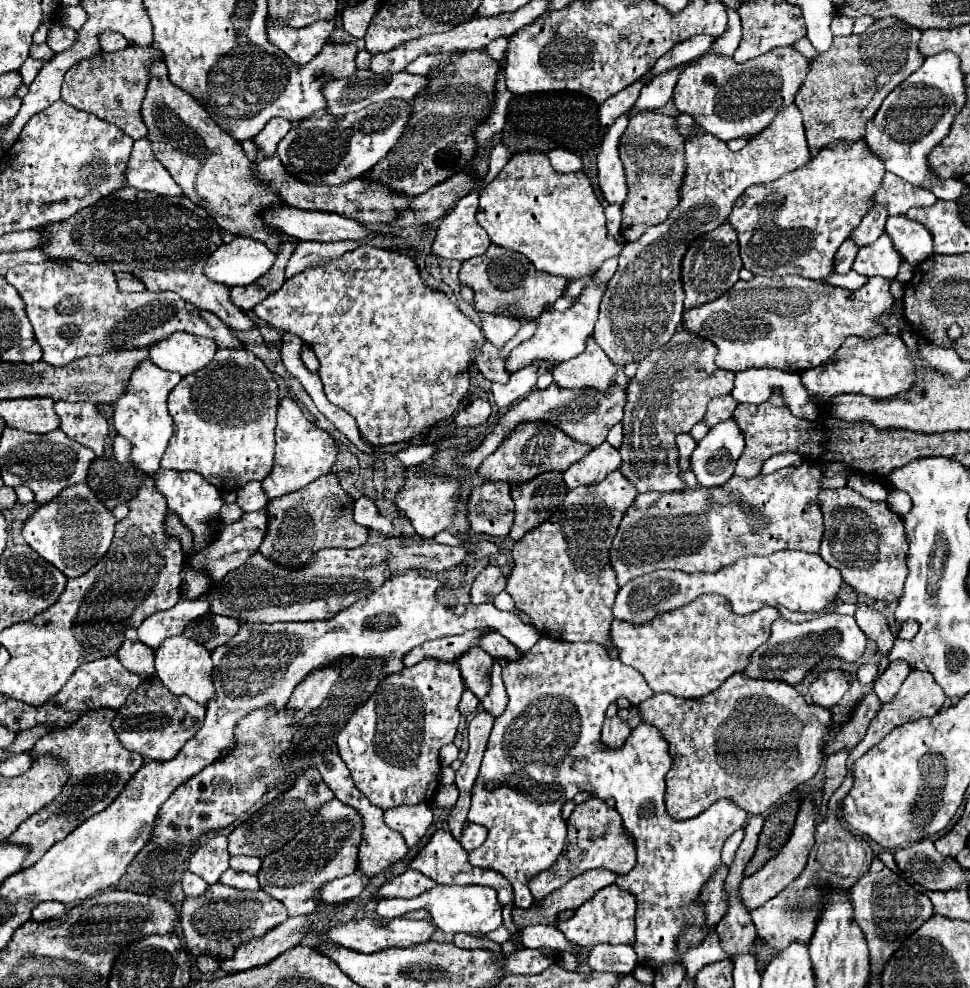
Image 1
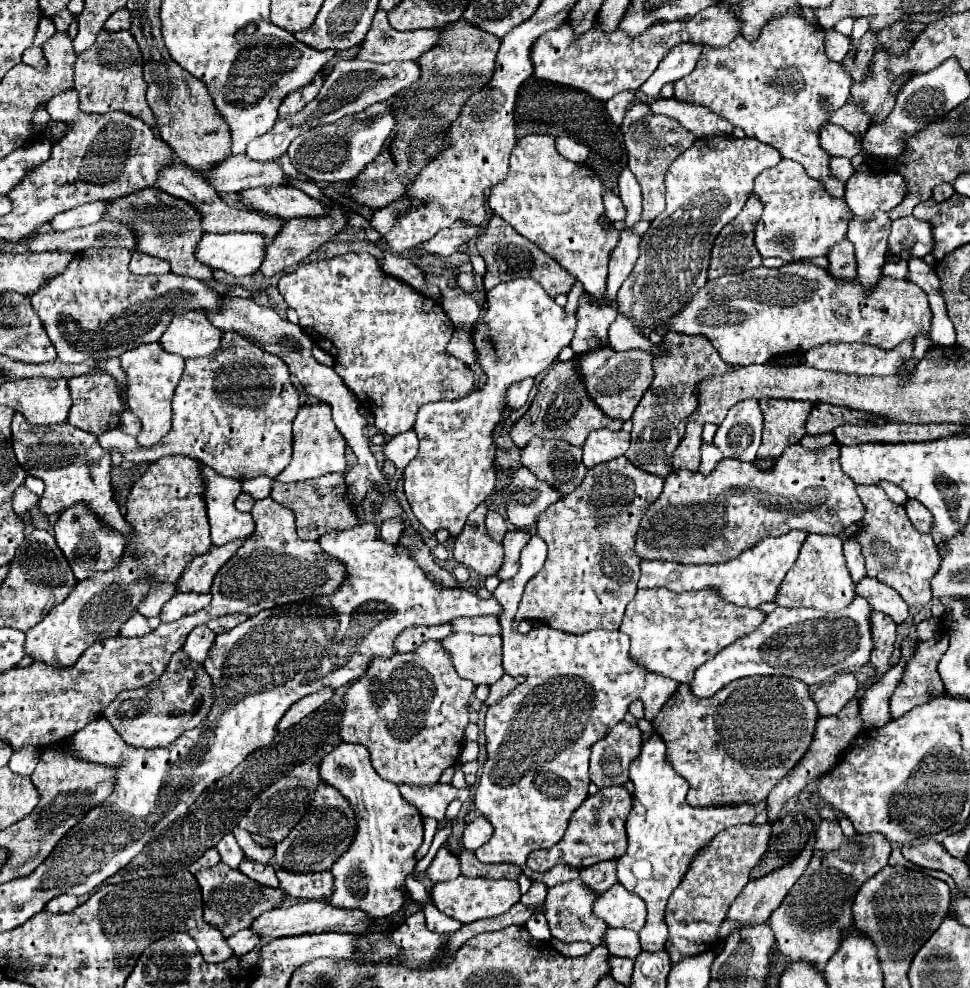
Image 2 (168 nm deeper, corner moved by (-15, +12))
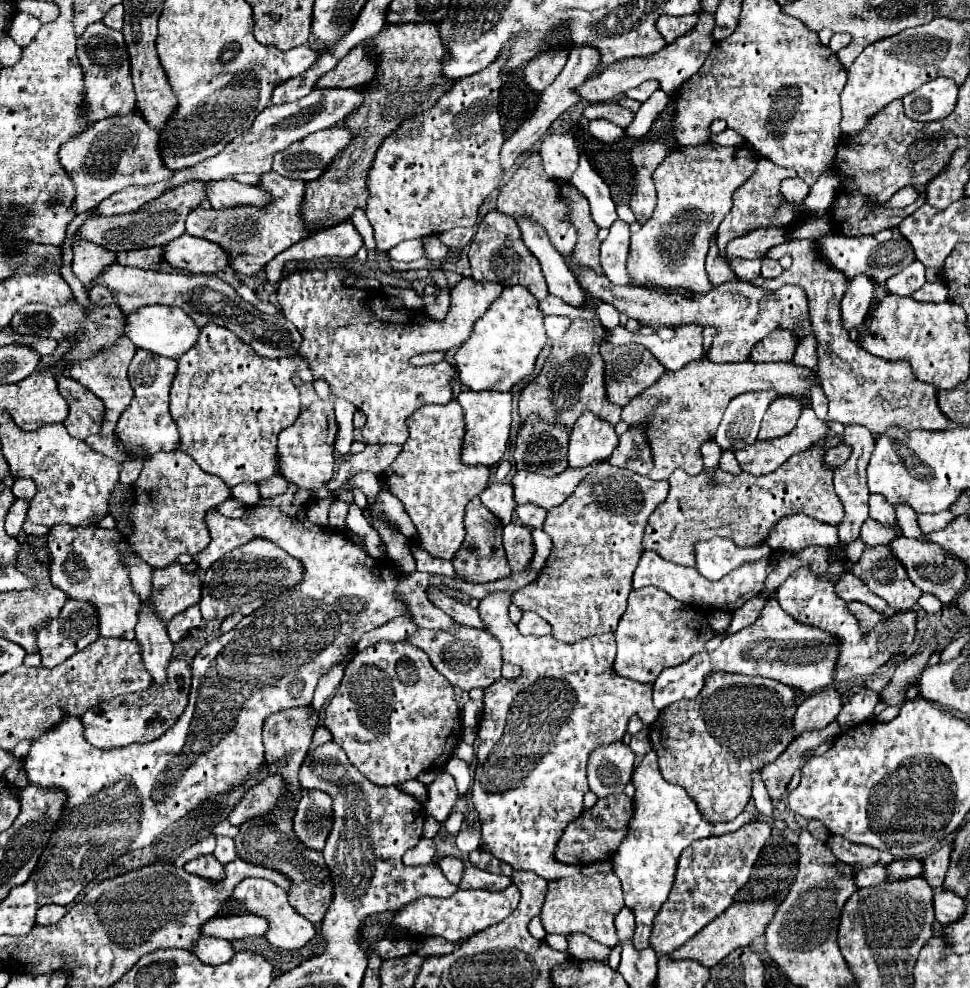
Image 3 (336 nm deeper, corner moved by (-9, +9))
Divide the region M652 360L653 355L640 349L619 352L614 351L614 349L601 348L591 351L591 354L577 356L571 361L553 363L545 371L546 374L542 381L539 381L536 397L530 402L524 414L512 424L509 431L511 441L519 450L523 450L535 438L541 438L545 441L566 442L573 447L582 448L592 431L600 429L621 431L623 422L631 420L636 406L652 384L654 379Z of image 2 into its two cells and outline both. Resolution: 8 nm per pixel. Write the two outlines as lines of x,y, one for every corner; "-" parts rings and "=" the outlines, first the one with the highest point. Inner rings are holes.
601,348
591,354
577,356
575,369
584,383
585,394
599,407
609,419
628,421
640,403
645,391
654,379
652,369
653,355
647,351
633,349
614,351
=
575,359
566,362
555,362
549,367
542,381
539,381
538,392
530,402
524,414
512,424
509,431
514,446
523,450
532,439
566,442
573,447
584,446
586,438
592,431
609,429
621,431
622,420
609,419
595,403
585,394
584,383
575,369

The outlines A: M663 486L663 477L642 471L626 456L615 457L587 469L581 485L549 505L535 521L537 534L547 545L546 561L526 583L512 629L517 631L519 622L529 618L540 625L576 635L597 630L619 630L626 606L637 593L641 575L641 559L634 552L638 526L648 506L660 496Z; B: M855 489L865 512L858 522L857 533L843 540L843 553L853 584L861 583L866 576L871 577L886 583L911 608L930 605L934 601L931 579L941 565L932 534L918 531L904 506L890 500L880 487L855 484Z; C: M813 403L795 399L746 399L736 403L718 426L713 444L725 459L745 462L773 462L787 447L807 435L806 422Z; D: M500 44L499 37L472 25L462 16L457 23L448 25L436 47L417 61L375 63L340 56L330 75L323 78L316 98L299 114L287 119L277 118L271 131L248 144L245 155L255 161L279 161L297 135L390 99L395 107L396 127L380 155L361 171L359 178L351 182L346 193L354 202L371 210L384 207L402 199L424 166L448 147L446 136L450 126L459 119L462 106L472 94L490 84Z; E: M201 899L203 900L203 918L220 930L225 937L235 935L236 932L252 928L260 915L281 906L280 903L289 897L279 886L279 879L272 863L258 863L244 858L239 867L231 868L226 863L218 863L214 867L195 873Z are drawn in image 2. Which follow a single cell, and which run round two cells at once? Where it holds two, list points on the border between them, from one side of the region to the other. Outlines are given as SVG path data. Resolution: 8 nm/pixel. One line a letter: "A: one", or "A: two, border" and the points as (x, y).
A: one
B: two, border (849, 537), (859, 544), (867, 575)
C: two, border (759, 400), (758, 405), (762, 415), (762, 432), (756, 451), (757, 460)
D: two, border (417, 61), (422, 71), (418, 80), (390, 99)
E: two, border (236, 868), (265, 886), (278, 886)

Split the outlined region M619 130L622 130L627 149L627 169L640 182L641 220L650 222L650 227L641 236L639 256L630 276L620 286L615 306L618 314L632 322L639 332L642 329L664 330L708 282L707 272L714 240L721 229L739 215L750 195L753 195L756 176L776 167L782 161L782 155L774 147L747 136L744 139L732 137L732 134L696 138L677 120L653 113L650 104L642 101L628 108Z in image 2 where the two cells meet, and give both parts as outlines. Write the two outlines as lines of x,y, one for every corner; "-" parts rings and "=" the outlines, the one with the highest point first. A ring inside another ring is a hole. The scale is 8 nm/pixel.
642,101
628,108
619,130
622,130
625,149
627,149
627,169
640,182
641,220
652,222
655,217
666,210
665,177
667,177
668,169
673,161
693,145
697,138
687,128
682,127
677,120
667,115
653,113
650,104
=
731,134
695,139
668,169
666,210
641,236
636,264
615,297
618,314
639,332
666,329
708,282
714,240
753,195
756,176
780,161
780,151
751,137
737,139

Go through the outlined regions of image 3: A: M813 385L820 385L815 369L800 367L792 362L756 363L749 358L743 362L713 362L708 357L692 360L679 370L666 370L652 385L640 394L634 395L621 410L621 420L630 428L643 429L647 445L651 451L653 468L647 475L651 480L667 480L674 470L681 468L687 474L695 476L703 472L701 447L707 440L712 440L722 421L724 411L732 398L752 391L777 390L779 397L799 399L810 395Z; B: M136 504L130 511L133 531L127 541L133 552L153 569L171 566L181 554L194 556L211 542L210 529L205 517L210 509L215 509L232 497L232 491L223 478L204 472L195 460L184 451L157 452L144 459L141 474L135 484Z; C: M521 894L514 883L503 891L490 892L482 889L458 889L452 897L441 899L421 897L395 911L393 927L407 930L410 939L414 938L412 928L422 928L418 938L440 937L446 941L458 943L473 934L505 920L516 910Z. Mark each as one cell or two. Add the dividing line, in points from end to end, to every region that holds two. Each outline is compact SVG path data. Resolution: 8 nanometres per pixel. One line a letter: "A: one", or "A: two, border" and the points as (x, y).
A: one
B: one
C: one

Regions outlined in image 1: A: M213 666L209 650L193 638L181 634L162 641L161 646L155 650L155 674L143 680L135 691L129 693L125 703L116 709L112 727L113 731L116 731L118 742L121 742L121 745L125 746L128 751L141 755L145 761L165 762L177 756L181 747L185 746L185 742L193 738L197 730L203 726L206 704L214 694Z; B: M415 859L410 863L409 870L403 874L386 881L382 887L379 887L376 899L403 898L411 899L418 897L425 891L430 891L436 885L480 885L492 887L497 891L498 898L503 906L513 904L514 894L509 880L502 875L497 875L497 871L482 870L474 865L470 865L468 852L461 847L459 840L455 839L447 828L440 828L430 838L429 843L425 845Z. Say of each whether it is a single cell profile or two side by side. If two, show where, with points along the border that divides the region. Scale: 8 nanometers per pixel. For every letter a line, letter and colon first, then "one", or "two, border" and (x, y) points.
A: two, border (155, 673), (164, 685), (175, 694), (184, 693), (193, 701), (205, 706)
B: two, border (409, 868), (419, 870), (438, 884)

